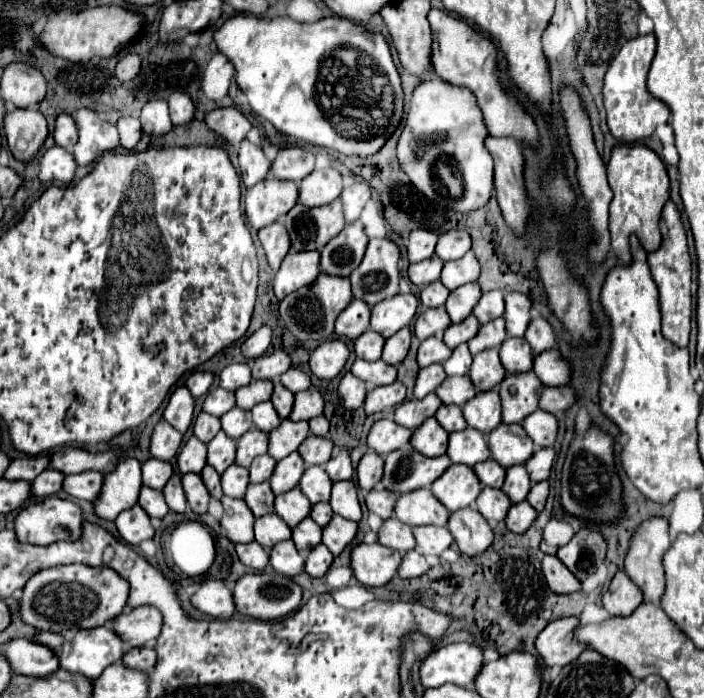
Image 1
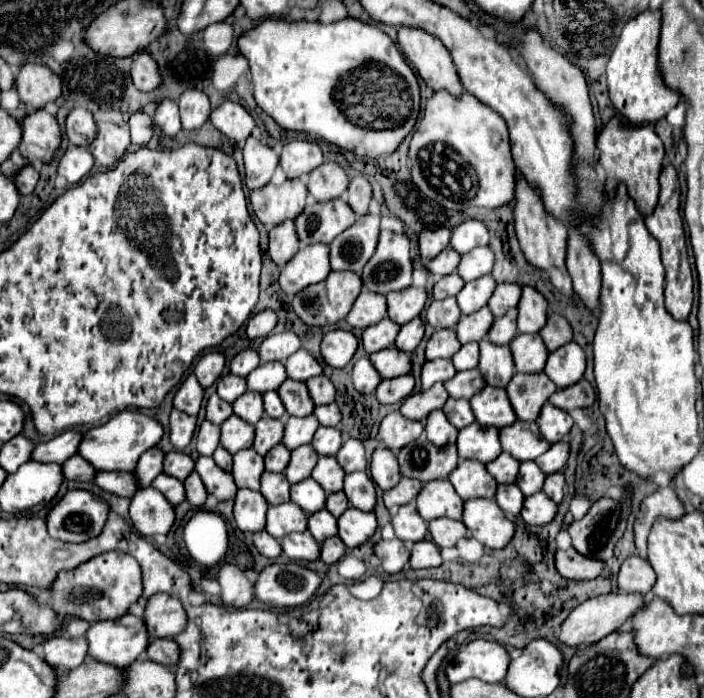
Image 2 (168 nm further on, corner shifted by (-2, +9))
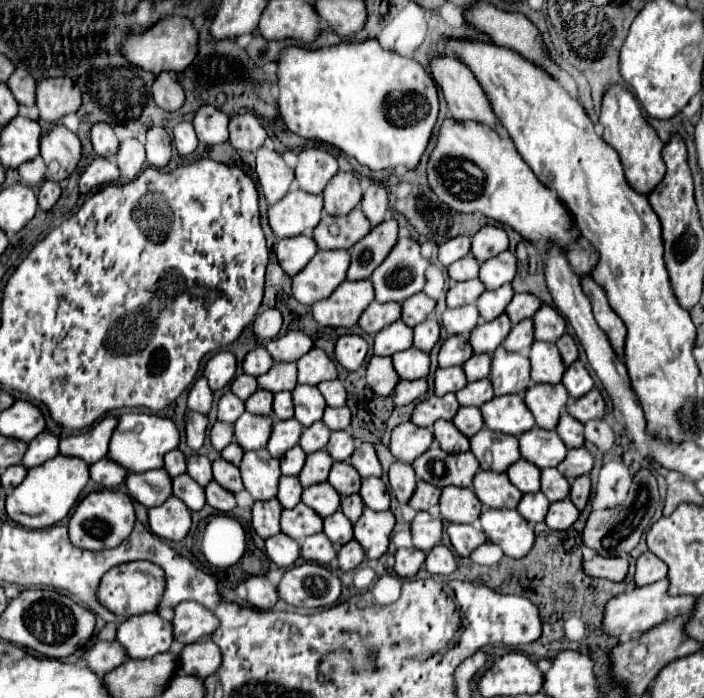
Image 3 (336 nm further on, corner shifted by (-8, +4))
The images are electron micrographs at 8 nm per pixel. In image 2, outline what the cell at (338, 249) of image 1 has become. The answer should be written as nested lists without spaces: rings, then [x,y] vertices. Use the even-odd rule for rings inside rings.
[[[367,214],[357,218],[351,230],[345,230],[331,244],[331,268],[361,272],[377,248],[381,216]]]

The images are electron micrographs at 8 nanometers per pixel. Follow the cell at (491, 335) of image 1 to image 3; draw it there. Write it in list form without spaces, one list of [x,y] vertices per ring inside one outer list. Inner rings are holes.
[[[523,319],[521,323],[511,327],[509,335],[505,337],[503,347],[507,351],[517,351],[517,353],[521,351],[521,353],[525,353],[531,347],[531,343],[533,343],[533,321],[531,319]]]

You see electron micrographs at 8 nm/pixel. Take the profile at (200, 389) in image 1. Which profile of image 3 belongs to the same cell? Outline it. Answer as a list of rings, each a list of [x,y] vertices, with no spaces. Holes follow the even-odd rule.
[[[219,351],[215,353],[207,365],[205,365],[205,371],[203,375],[207,377],[209,381],[209,387],[211,391],[217,391],[217,389],[223,389],[235,375],[235,355],[229,353],[229,351]]]

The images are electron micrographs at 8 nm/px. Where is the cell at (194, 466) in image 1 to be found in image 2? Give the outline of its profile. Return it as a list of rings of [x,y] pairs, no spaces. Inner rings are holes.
[[[203,420],[197,434],[197,452],[203,456],[211,456],[219,446],[219,436],[221,436],[221,428],[211,424],[209,420]]]

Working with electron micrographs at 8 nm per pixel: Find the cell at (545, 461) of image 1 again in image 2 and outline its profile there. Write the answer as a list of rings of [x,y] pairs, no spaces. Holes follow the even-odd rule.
[[[557,442],[547,450],[547,454],[539,456],[535,462],[545,474],[555,474],[565,468],[567,460],[569,460],[569,442]]]

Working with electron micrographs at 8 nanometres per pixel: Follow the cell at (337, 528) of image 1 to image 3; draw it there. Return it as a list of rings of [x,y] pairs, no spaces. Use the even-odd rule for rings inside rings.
[[[365,509],[359,521],[353,525],[353,537],[361,543],[367,559],[379,559],[389,545],[395,517],[391,511]]]

